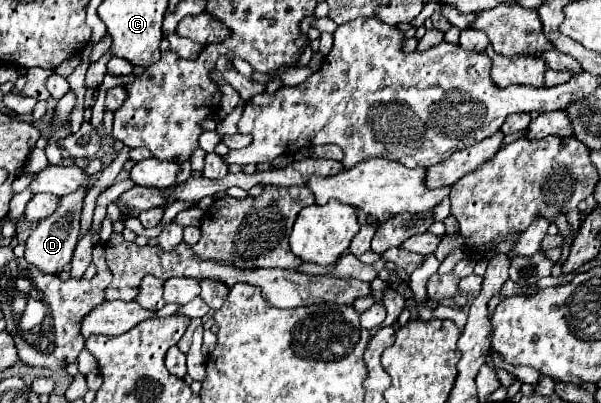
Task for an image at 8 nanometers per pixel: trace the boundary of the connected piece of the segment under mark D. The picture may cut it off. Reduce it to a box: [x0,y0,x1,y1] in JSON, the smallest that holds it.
[25,187,87,273]

